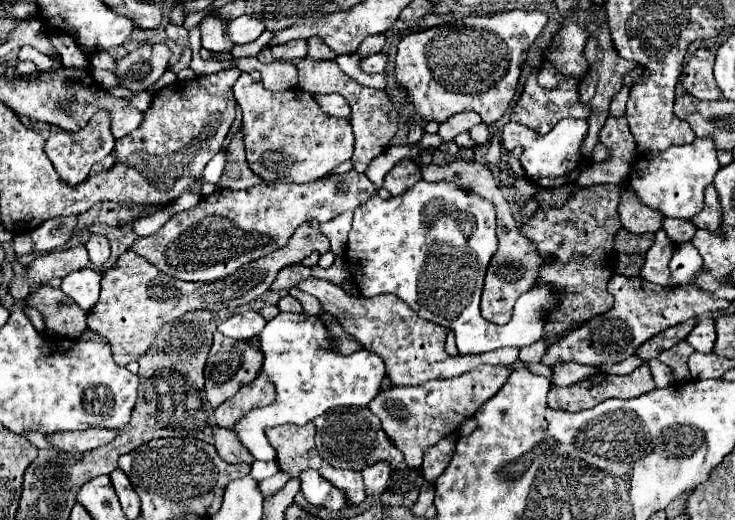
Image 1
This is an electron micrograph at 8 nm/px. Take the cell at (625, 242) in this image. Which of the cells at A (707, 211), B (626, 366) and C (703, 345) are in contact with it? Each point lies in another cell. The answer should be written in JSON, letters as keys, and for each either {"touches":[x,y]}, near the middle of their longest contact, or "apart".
{"A":"apart","B":"apart","C":"apart"}

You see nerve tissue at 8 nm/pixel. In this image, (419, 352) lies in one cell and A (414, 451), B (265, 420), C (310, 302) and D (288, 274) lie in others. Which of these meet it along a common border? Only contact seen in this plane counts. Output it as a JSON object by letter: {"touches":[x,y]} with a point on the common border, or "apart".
{"A":{"touches":[454,376]},"B":{"touches":[380,357]},"C":{"touches":[312,295]},"D":{"touches":[301,279]}}

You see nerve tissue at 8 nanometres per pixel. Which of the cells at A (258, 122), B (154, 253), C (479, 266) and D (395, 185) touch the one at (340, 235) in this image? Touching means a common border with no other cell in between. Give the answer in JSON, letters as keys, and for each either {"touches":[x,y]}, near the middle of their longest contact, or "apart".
{"A":"apart","B":{"touches":[336,216]},"C":{"touches":[348,232]},"D":"apart"}

